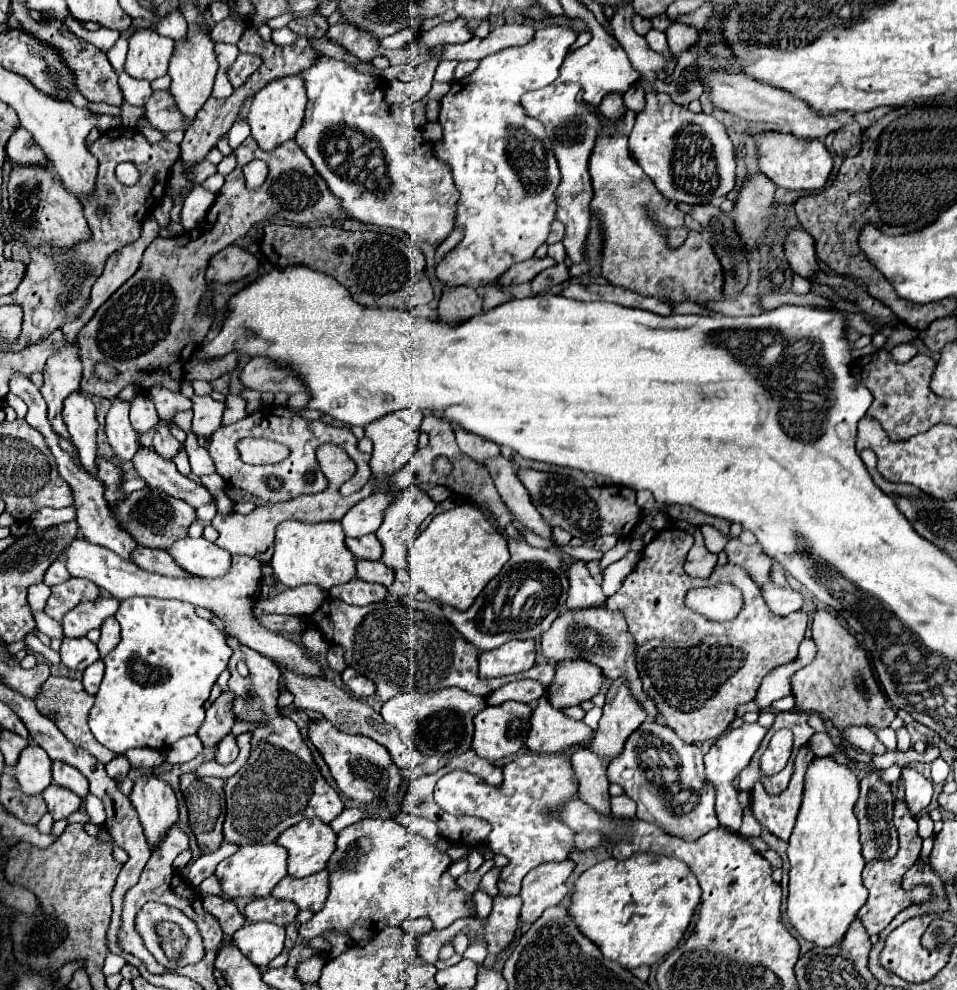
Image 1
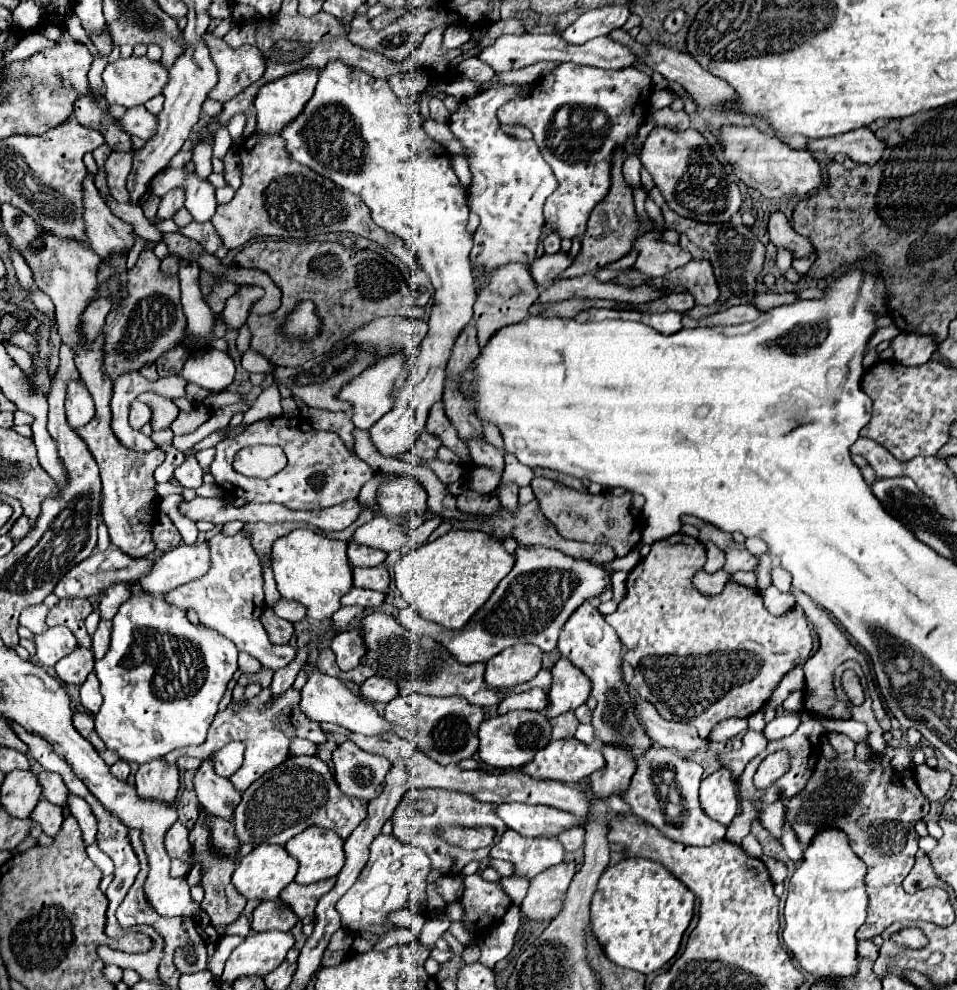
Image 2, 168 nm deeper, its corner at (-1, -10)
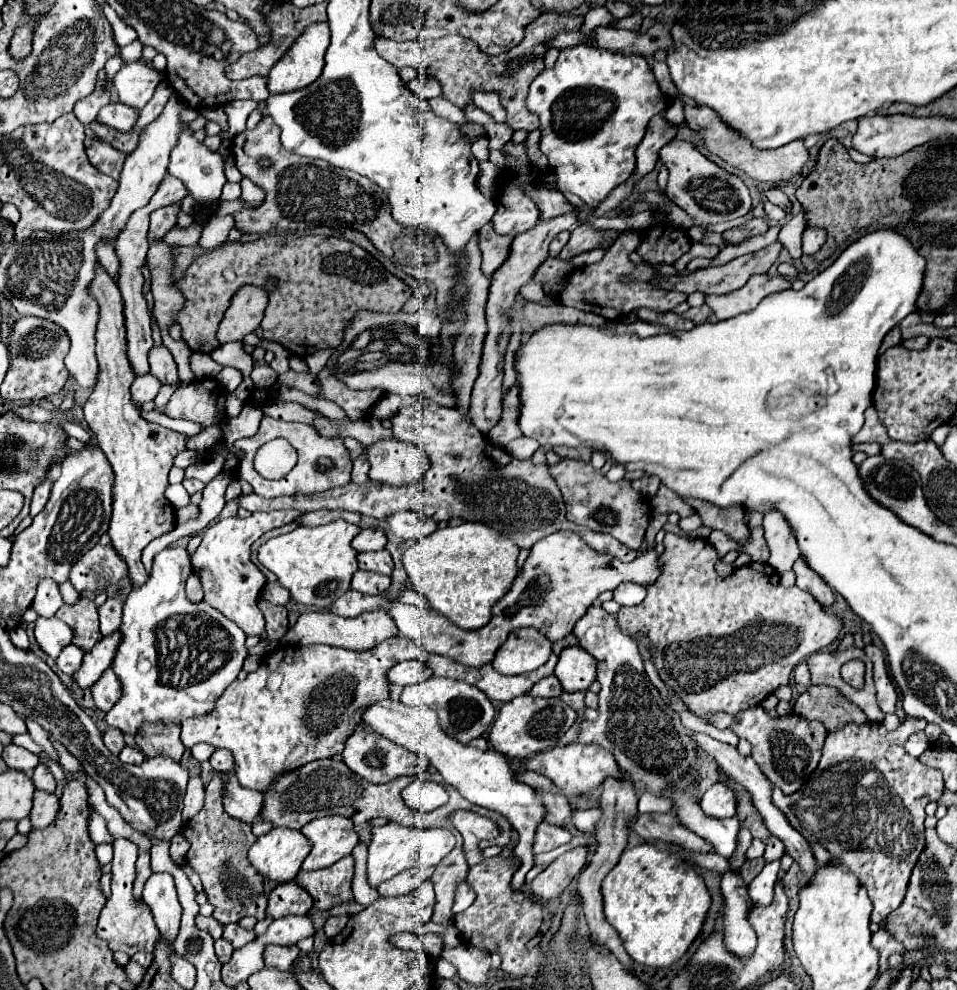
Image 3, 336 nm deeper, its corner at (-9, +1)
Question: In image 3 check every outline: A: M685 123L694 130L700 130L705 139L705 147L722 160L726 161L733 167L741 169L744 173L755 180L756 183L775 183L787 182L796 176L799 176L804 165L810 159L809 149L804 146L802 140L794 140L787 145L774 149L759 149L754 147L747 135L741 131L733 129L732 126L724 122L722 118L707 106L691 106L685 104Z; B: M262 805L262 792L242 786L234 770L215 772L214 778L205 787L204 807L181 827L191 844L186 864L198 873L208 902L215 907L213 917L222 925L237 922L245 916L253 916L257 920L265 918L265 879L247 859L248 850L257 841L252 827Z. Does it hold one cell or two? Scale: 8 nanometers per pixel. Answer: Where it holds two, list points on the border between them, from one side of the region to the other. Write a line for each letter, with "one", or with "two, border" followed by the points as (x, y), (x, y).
A: one
B: two, border (223, 773), (221, 786), (223, 809), (230, 816), (252, 824)

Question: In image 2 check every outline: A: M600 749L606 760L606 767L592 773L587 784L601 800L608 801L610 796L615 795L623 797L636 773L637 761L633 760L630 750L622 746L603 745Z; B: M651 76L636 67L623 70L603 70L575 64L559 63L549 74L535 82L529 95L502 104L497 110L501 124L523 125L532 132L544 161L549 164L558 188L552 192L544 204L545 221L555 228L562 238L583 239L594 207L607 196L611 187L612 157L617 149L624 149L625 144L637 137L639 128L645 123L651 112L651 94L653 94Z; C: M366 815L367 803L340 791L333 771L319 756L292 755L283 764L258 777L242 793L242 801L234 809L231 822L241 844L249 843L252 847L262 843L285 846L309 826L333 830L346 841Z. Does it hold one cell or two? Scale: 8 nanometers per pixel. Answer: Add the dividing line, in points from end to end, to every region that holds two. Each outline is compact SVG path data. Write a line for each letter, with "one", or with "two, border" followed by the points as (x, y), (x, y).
A: one
B: one
C: one

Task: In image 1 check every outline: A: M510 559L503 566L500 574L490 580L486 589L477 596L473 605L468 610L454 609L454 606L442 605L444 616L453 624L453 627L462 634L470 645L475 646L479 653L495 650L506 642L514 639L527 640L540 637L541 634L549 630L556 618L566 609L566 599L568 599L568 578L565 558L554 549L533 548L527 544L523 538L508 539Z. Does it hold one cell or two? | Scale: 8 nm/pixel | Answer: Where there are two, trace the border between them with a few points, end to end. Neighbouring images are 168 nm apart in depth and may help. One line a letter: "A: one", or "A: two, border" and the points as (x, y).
A: one

